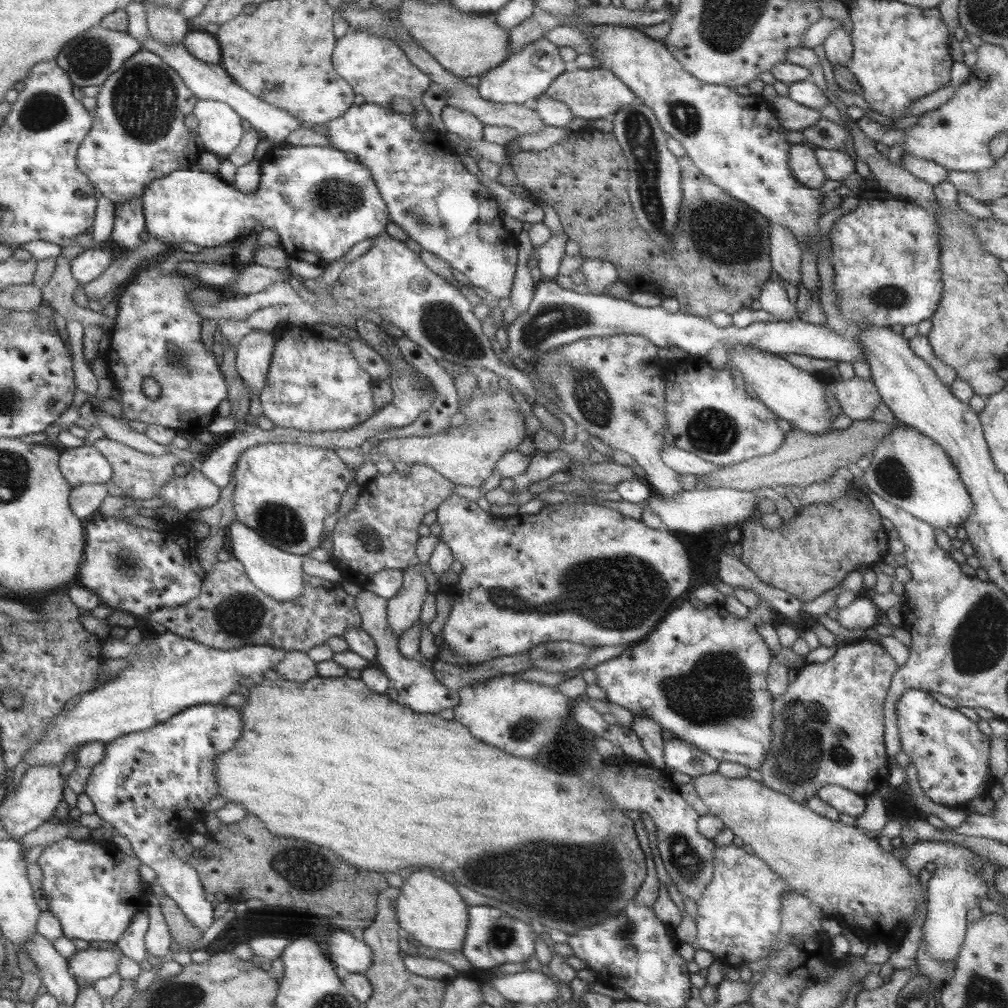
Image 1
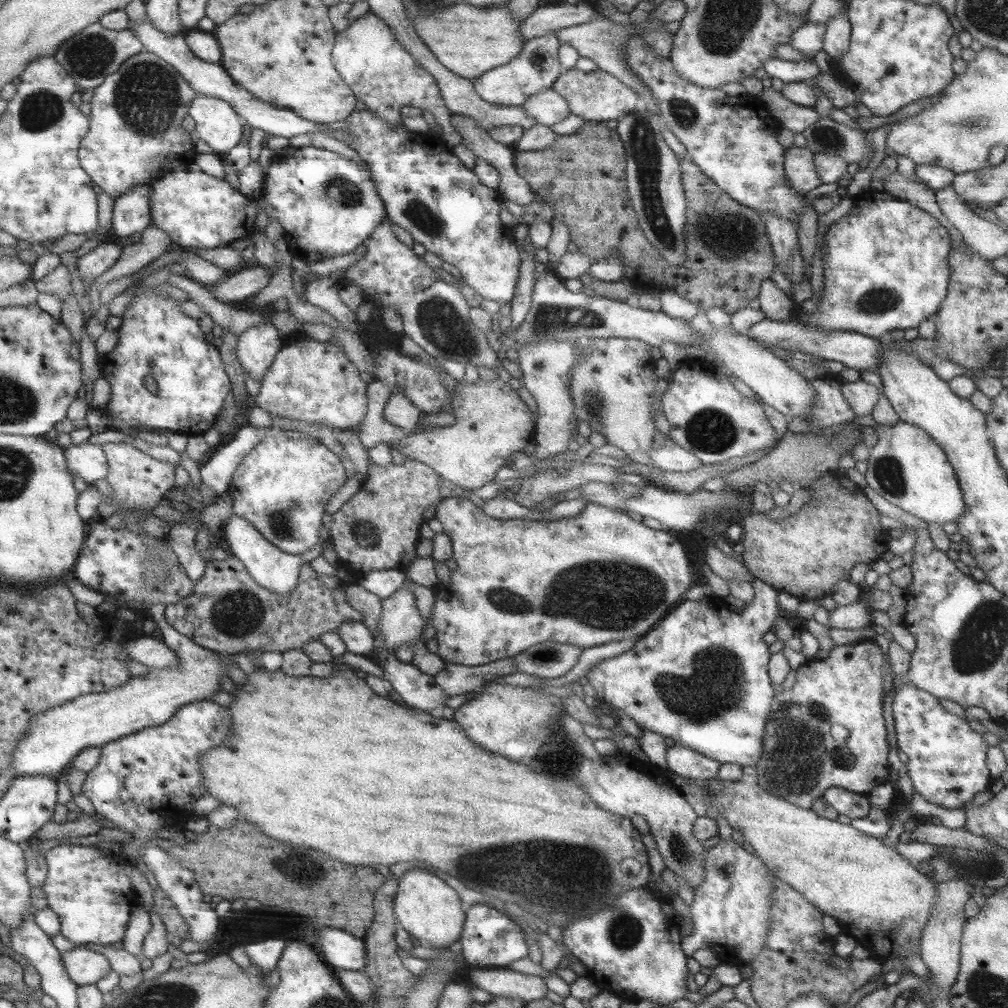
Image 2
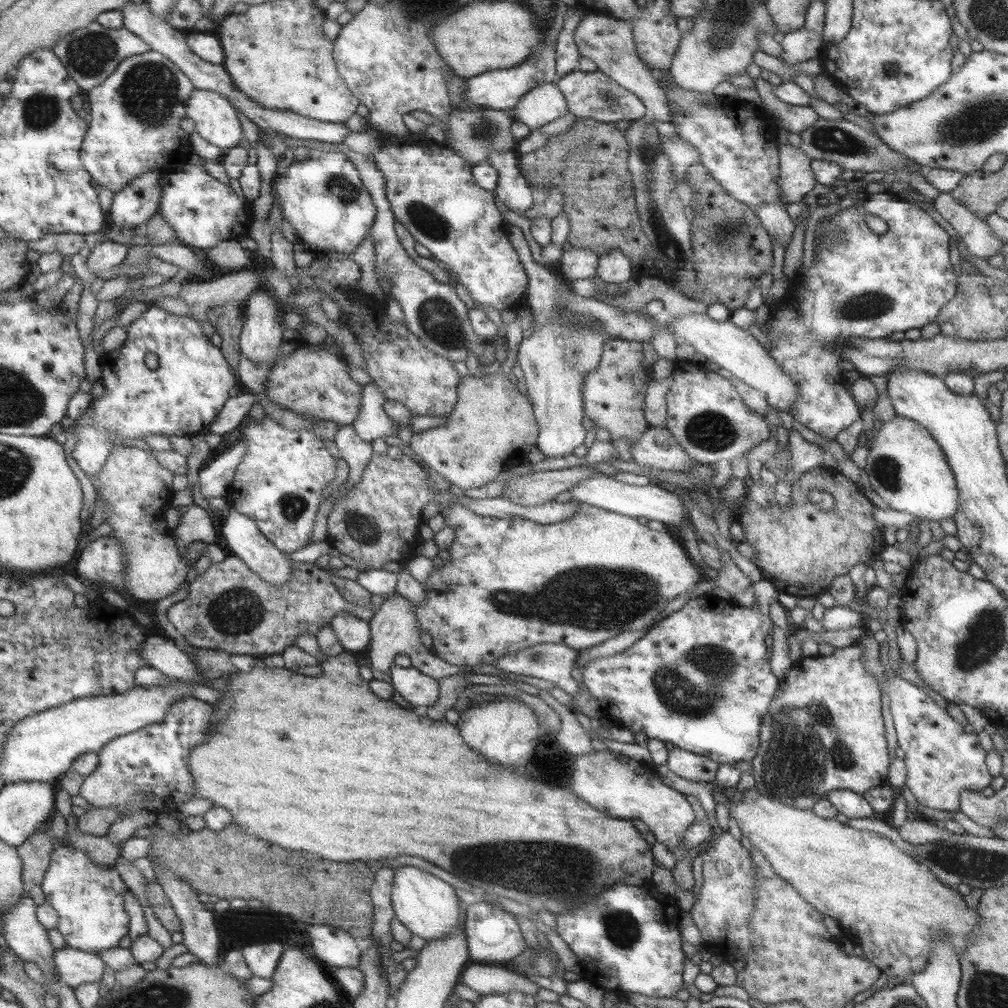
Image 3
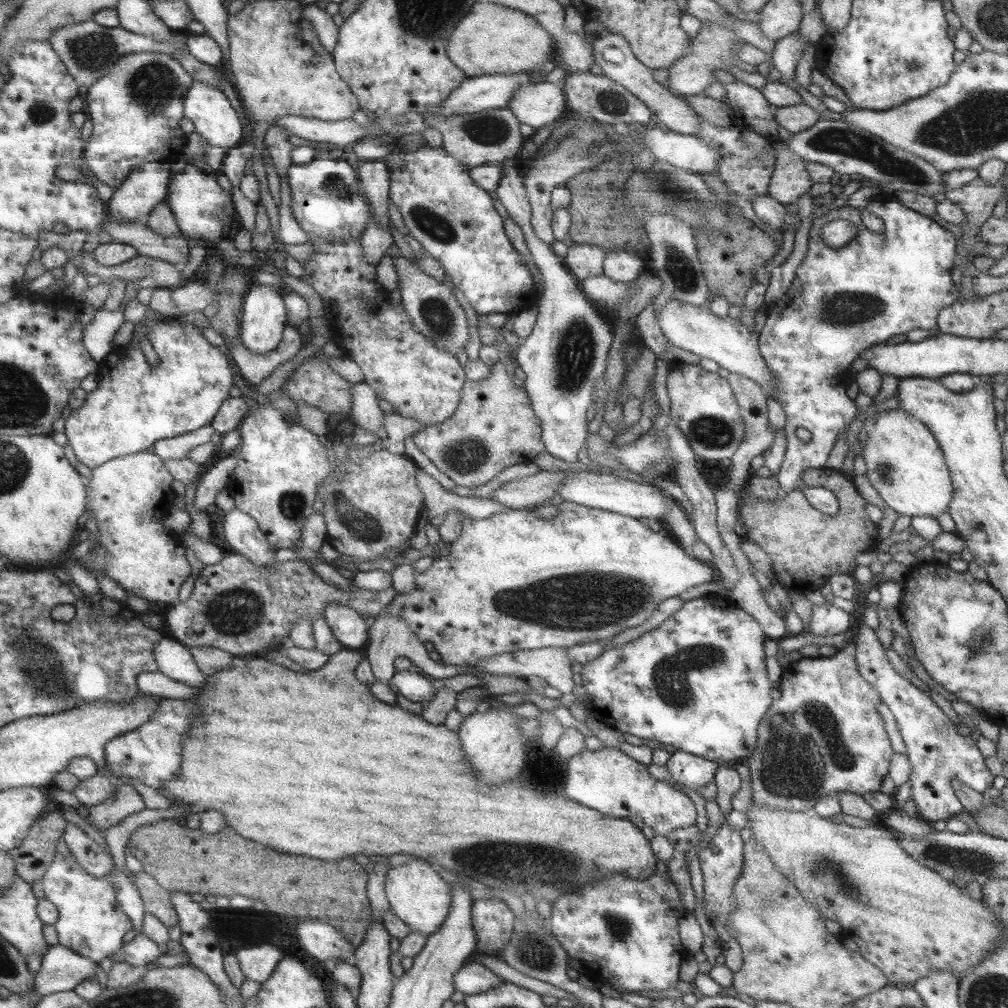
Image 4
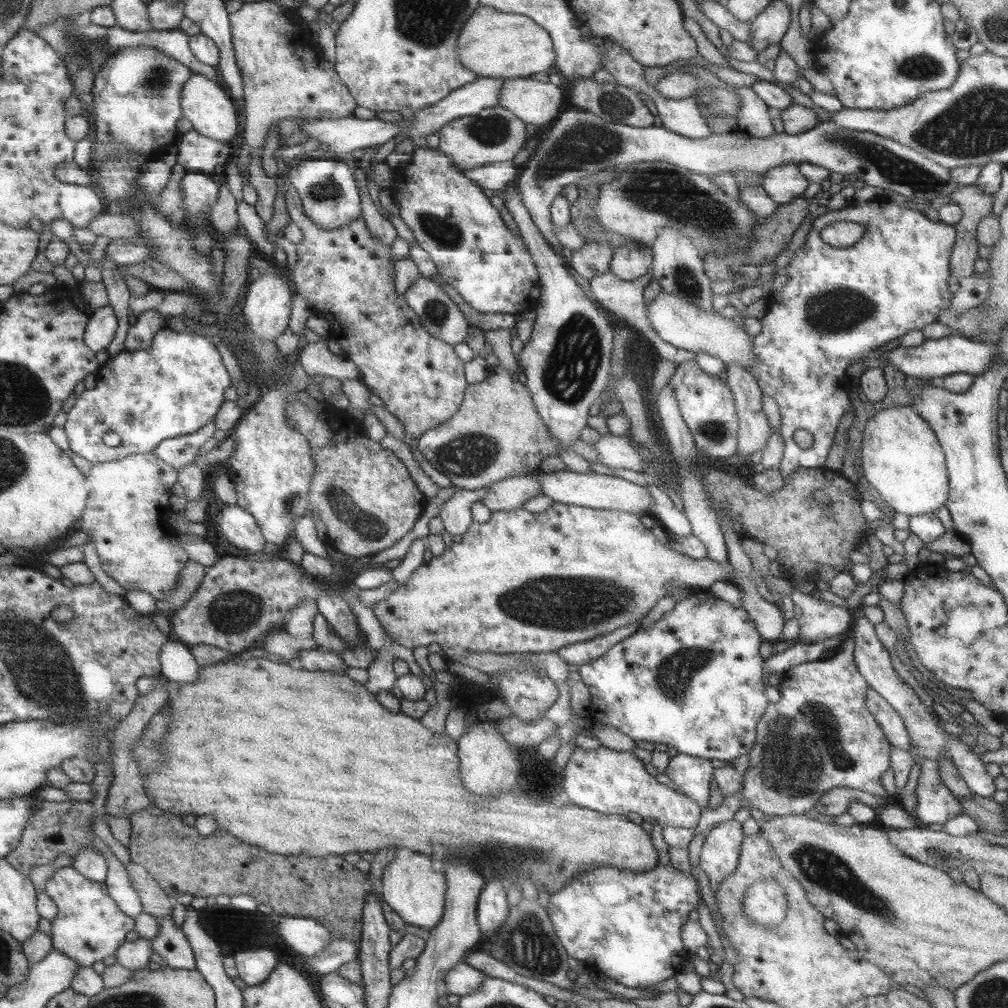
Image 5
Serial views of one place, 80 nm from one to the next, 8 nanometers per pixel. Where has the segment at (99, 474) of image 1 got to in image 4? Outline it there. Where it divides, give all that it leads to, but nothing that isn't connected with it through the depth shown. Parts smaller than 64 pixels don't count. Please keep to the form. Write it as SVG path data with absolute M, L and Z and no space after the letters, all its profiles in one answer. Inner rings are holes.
M163 316L144 325L136 323L132 332L135 338L124 347L113 349L99 363L95 372L96 388L86 393L85 402L77 410L71 410L64 421L63 434L76 460L93 470L110 458L145 450L160 438L173 438L210 424L221 403L228 397L227 391L233 384L233 376L229 368L230 361L227 362L222 348L211 346L199 329L191 320L188 324L185 317ZM137 336L145 336L157 353L159 364L156 367L151 367L145 361L135 340Z

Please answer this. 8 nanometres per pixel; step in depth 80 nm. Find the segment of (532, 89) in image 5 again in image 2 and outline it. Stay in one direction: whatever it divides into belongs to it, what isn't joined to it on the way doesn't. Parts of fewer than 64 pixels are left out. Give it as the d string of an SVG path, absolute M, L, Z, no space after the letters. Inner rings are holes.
M546 88L532 94L523 104L525 112L535 123L551 126L569 116L568 104L553 89Z

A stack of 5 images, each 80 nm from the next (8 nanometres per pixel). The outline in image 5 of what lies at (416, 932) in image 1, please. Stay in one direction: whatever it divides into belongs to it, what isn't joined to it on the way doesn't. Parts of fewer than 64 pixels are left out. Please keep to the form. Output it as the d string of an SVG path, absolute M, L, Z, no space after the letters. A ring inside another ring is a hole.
M395 852L392 861L384 868L381 880L382 899L404 923L430 931L440 922L444 911L446 880L442 873L433 871L429 856L411 854L402 858Z

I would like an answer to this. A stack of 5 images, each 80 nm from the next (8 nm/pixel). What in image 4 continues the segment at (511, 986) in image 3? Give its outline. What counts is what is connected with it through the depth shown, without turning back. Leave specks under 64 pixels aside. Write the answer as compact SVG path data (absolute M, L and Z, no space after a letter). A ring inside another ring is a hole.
M468 961L464 966L459 967L457 973L453 975L453 982L454 990L470 995L487 992L506 980L501 979L501 976L497 976L493 972L489 972L481 964Z

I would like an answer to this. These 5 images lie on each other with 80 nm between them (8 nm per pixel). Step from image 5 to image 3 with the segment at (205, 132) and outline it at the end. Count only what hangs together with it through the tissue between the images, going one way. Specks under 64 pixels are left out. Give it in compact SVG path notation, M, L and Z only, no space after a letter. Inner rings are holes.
M193 88L185 110L185 117L194 122L195 132L222 152L237 146L243 138L237 111L217 92Z

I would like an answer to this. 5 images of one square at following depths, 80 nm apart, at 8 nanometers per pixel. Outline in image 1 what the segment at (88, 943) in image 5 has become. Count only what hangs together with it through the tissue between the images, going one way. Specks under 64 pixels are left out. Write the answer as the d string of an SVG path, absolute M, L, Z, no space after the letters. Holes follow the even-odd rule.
M59 839L57 842L44 846L36 863L42 872L42 887L47 897L48 911L60 922L62 933L68 939L79 938L88 943L92 940L117 943L121 933L131 922L132 916L144 910L147 901L146 884L139 877L140 860L136 856L125 854L114 844L102 841Z

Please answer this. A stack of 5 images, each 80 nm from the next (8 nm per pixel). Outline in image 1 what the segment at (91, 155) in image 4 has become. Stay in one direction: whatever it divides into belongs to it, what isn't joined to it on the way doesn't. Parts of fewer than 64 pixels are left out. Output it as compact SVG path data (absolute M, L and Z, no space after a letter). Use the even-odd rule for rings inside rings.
M140 48L100 84L96 105L91 111L93 122L76 152L77 168L91 181L96 190L119 205L141 196L145 187L156 178L174 170L187 169L196 164L201 149L193 141L184 118L192 113L197 99L185 86L182 78L162 58Z

